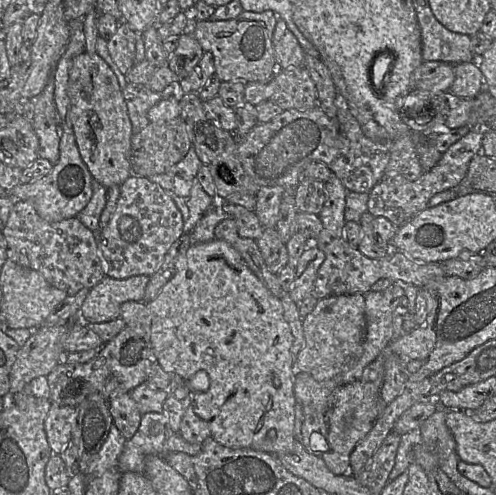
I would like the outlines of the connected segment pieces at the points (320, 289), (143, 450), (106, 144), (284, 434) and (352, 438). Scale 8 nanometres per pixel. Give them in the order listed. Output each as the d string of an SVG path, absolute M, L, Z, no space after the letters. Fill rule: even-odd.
M335 174L325 182L326 199L319 214L322 230L317 239L312 242L325 254L325 260L319 268L312 293L318 300L334 295L357 293L365 295L371 291L372 285L379 279L389 279L402 285L414 285L421 289L429 281L446 276L441 263L420 262L393 249L390 249L390 253L385 257L370 259L362 254L358 248L352 247L344 234L347 192L347 189Z
M149 412L141 415L137 432L126 441L118 459L118 467L121 473L144 474L144 460L148 455L165 456L183 452L193 456L200 451L201 444L190 444L180 433L171 429L163 412Z
M84 51L72 61L67 93L71 126L83 163L91 176L106 189L120 186L132 175L132 127L116 76L99 55Z
M213 239L204 243L197 243L189 249L176 262L174 276L163 286L157 297L151 302L126 301L121 305L120 318L126 325L142 325L150 331L150 342L156 361L164 371L172 376L179 376L185 382L190 380L199 371L205 371L210 380L207 391L195 392L193 404L195 413L209 425L211 436L221 445L233 449L249 448L272 455L281 454L294 441L295 405L294 392L297 369L291 348L294 337L287 322L284 310L279 299L259 280L247 266L241 255L230 244L220 239Z
M380 379L375 381L357 380L338 388L333 396L330 409L326 413L328 424L327 442L329 450L321 454L328 469L336 475L350 473L350 454L355 446L373 427L384 406L380 399Z

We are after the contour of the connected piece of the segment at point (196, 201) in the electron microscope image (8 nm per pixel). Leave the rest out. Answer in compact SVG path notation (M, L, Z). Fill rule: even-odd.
M192 147L187 155L166 173L148 178L160 186L174 201L183 218L183 230L190 233L202 216L217 203L217 198L208 195L197 179L202 165Z

